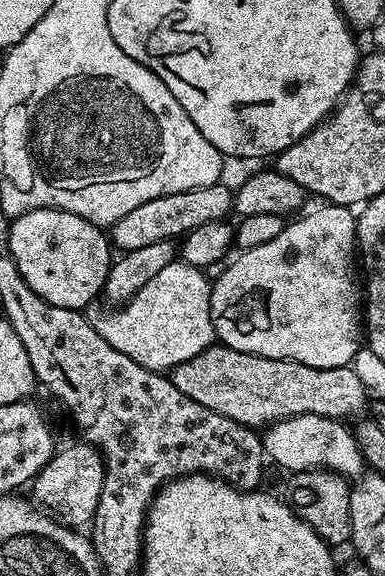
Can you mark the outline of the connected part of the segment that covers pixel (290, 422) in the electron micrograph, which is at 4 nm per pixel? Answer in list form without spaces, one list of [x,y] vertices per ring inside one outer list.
[[[298,415],[276,421],[263,430],[265,454],[292,473],[304,469],[330,469],[343,477],[355,479],[365,472],[366,462],[353,430],[344,425],[347,424],[343,420],[322,415]]]

